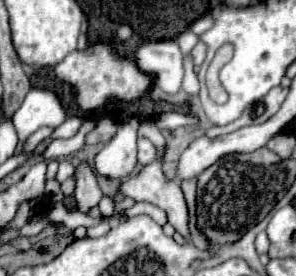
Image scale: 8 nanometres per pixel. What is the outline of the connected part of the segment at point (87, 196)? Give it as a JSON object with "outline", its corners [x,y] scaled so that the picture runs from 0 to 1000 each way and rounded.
{"outline":[[[274,587],[253,609],[253,717],[267,732],[274,768],[294,768],[348,717],[348,696],[328,667],[328,630],[294,587]]]}

